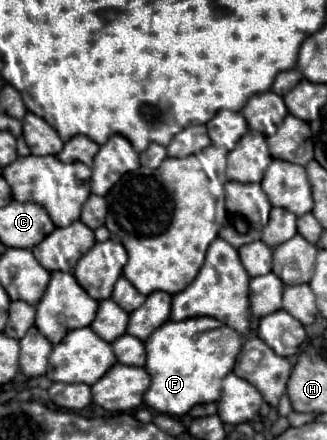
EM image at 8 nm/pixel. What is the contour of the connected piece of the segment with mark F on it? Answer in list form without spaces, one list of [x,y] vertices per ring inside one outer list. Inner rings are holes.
[[[188,318],[182,322],[168,320],[146,340],[146,372],[152,378],[150,388],[144,394],[144,402],[154,410],[170,416],[182,416],[196,404],[218,402],[222,392],[222,378],[232,372],[242,340],[226,324],[214,318]]]

